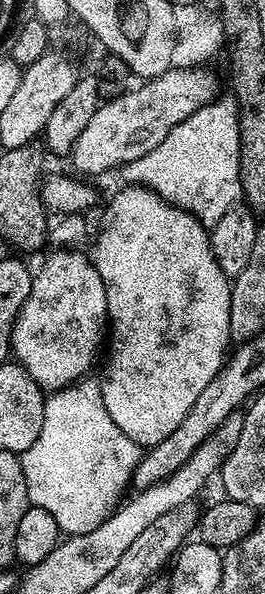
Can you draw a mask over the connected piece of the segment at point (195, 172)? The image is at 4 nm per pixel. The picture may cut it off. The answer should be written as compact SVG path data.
M232 96L223 97L210 101L208 105L195 111L195 115L183 119L183 123L174 127L167 139L163 139L163 143L155 147L155 151L147 151L147 155L135 159L127 169L136 184L156 189L166 201L192 213L206 227L219 223L223 215L227 215L227 211L234 208L243 197L240 183L239 106Z

